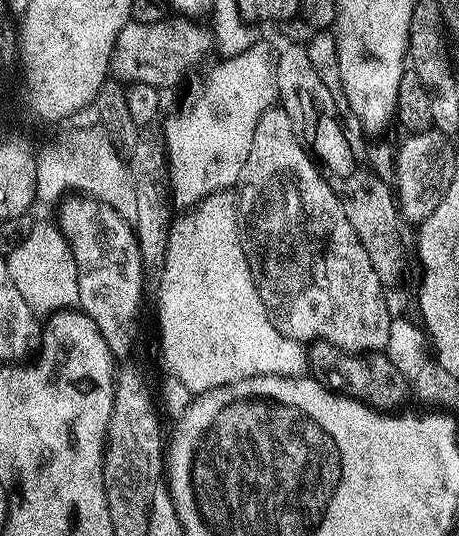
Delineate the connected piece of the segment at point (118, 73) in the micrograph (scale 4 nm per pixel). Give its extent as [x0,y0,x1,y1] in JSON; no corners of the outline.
[106,16,213,88]

